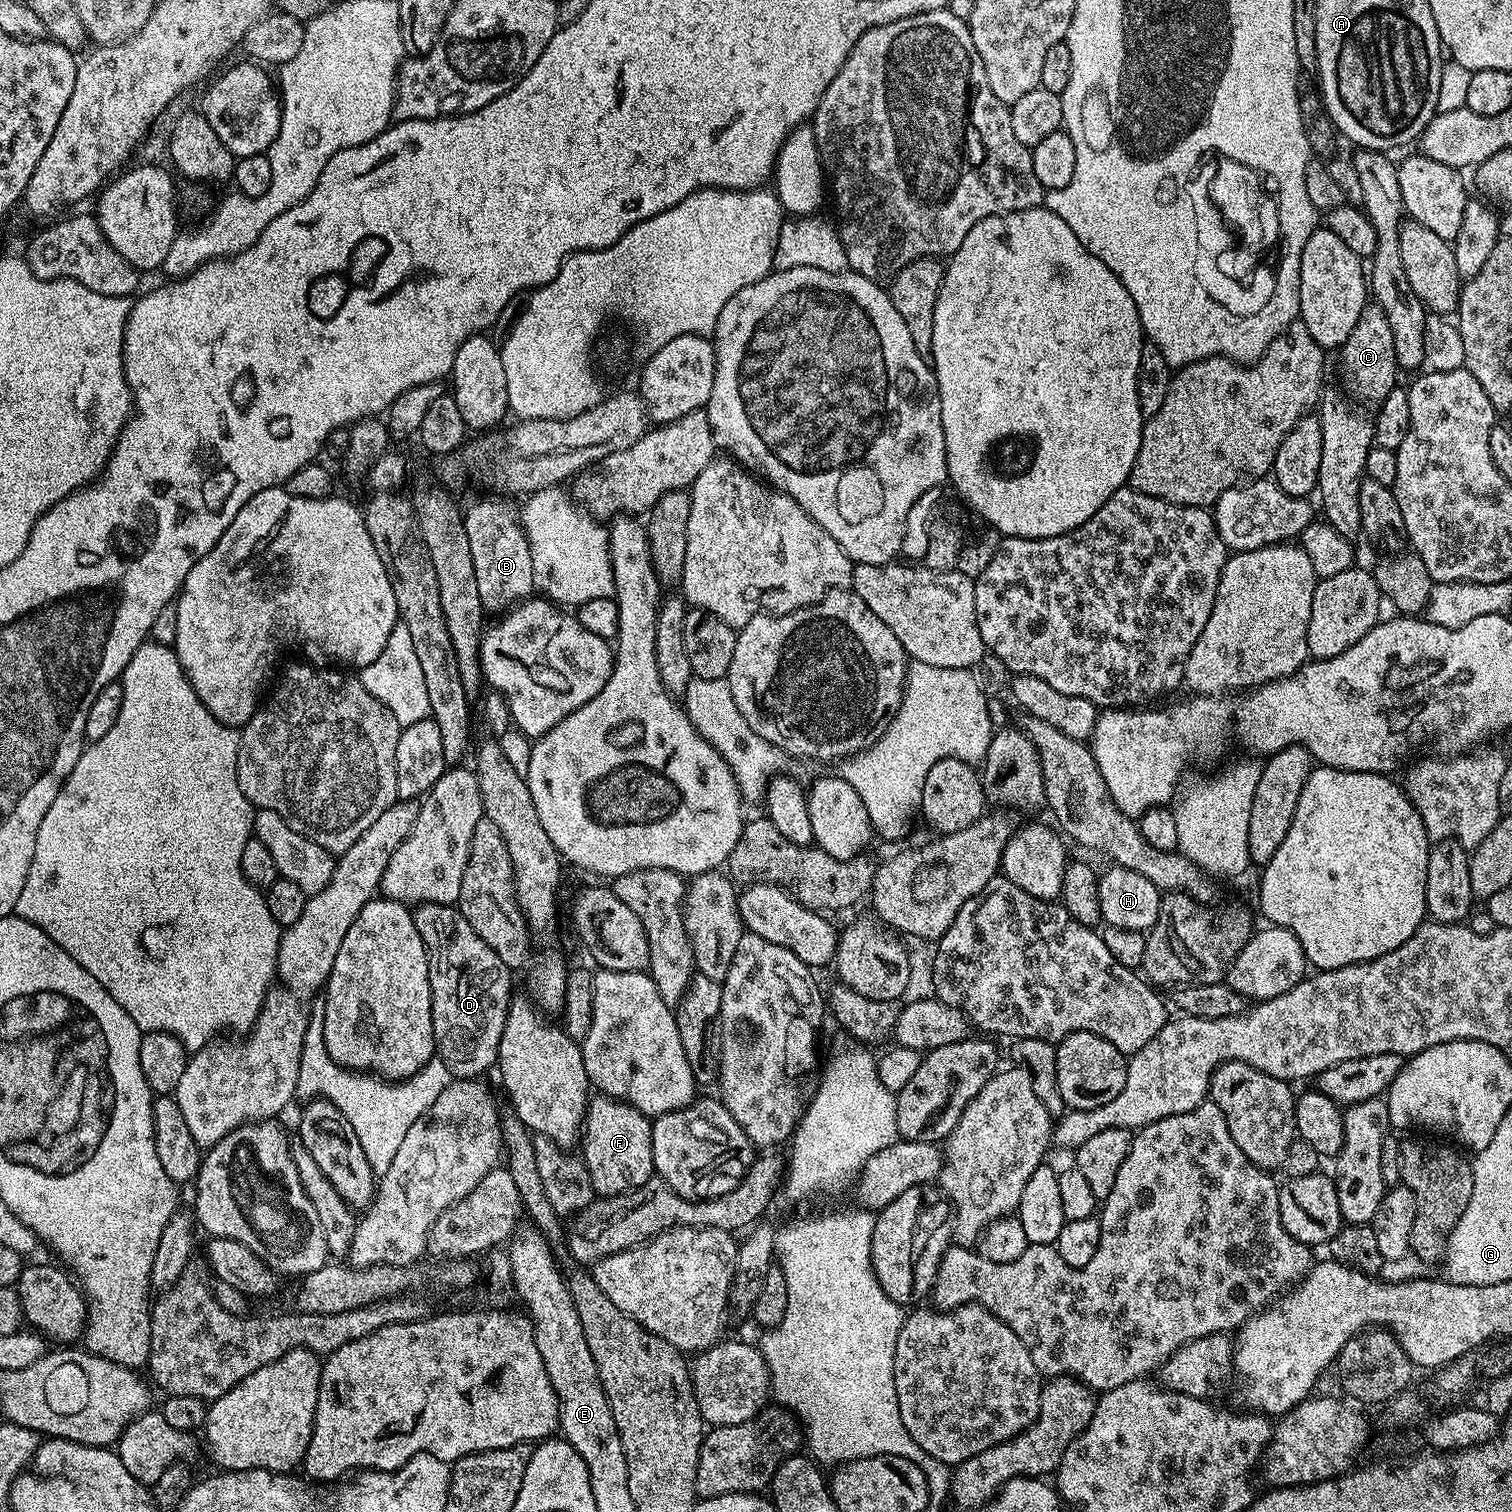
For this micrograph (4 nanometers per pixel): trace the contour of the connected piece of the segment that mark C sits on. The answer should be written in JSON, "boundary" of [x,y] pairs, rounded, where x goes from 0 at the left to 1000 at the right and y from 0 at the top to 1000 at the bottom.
{"boundary":[[[909,200],[903,202],[893,224],[890,224],[890,226],[886,230],[885,235],[886,235],[886,243],[889,245],[888,256],[892,263],[897,265],[903,265],[899,265],[903,268],[910,269],[917,263],[917,261],[919,261],[921,257],[924,256],[925,241],[922,234],[922,221],[919,221],[919,213],[917,213],[914,202],[911,202]]]}

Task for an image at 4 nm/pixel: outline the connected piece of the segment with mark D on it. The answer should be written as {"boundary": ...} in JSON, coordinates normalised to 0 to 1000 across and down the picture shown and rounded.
{"boundary":[[[278,598],[274,601],[274,605],[276,618],[282,626],[282,631],[283,632],[283,646],[284,647],[284,657],[286,658],[286,681],[288,690],[288,698],[295,705],[297,712],[305,714],[319,712],[321,711],[319,709],[325,704],[326,706],[329,701],[329,692],[332,689],[332,681],[335,679],[335,671],[340,658],[340,654],[339,654],[339,641],[336,640],[335,636],[332,636],[332,634],[329,634],[329,631],[327,628],[324,628],[324,626],[321,626],[321,623],[319,623],[319,620],[316,620],[316,618],[313,618],[313,612],[311,612],[311,610],[308,610],[308,607],[304,604],[304,600],[298,598]]]}

